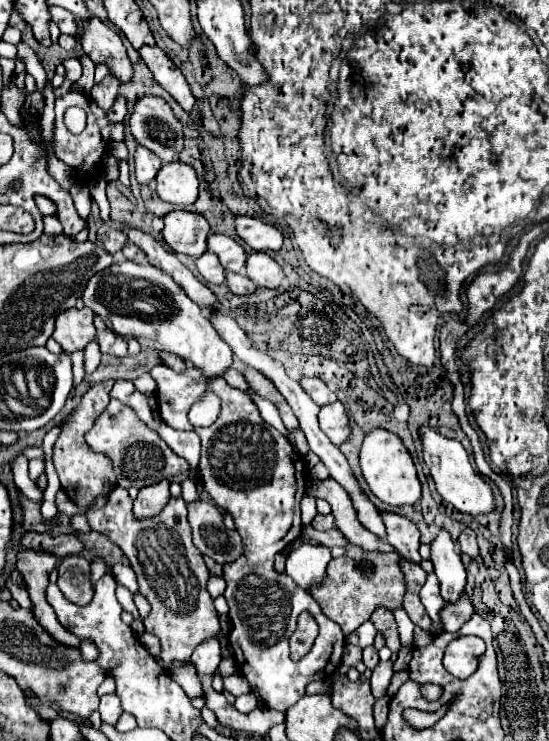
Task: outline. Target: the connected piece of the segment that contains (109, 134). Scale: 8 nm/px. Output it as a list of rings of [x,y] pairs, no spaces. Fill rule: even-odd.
[[[67,93],[63,97],[56,98],[55,105],[55,153],[61,161],[65,161],[69,167],[75,167],[81,173],[87,175],[95,175],[99,171],[99,165],[103,155],[109,151],[109,143],[111,141],[123,141],[123,129],[125,129],[125,117],[127,117],[127,107],[125,107],[125,99],[119,95],[113,109],[109,109],[109,113],[101,111],[95,101],[83,93]],[[67,107],[81,107],[87,113],[87,127],[81,135],[71,135],[63,123],[63,113]]]

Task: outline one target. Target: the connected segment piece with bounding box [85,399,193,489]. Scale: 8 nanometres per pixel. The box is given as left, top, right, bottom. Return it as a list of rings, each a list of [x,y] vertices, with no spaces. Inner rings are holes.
[[[111,399],[107,409],[103,411],[103,415],[87,431],[85,439],[87,439],[87,445],[95,453],[103,453],[103,455],[107,455],[111,459],[113,471],[115,471],[115,477],[117,477],[117,485],[125,487],[125,489],[129,489],[129,487],[143,489],[143,487],[153,485],[157,481],[171,479],[175,475],[193,471],[185,459],[177,457],[169,449],[169,445],[157,435],[155,429],[151,429],[147,423],[143,423],[135,415],[135,409],[131,409],[129,405],[121,403],[119,399]],[[139,471],[149,471],[151,475],[145,481],[141,481],[139,479],[141,477]]]

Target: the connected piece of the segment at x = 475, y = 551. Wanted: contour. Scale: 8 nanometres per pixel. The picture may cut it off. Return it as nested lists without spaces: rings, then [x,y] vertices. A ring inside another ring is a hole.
[[[465,527],[463,531],[461,531],[461,535],[459,535],[459,549],[463,551],[463,553],[467,553],[467,555],[471,555],[471,557],[477,557],[479,555],[479,547],[477,547],[477,539],[475,539],[475,531],[473,529],[469,529],[469,527]]]

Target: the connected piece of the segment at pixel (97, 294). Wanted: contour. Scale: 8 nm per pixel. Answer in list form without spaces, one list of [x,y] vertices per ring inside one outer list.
[[[133,261],[113,263],[99,275],[91,277],[83,291],[83,301],[105,321],[113,333],[125,339],[133,337],[141,343],[141,347],[175,353],[203,369],[207,377],[221,375],[233,361],[229,345],[221,341],[205,311],[191,301],[169,275],[153,265],[137,265]]]

